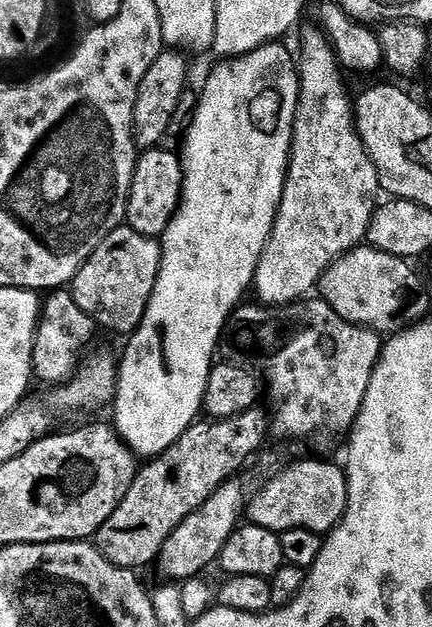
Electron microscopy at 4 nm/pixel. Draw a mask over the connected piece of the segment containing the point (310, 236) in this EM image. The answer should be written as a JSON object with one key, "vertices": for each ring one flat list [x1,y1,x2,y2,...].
{"vertices":[[313,27,304,29,301,47,297,49,300,96,297,98,293,121,289,173,285,177,285,188,277,219,273,222,273,231,255,272,255,291,257,287,257,295,262,299,258,300,269,309,304,300,318,286,321,274,335,260,353,247,364,244,373,212,379,203,377,170,357,132,355,111,341,77,341,66,326,35,320,28]]}

